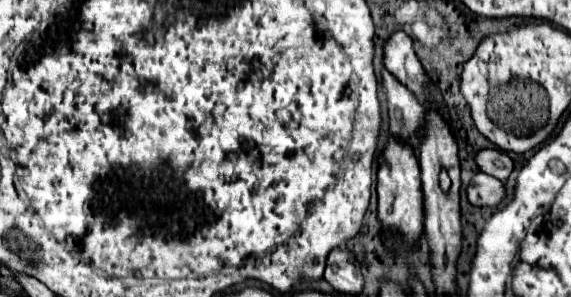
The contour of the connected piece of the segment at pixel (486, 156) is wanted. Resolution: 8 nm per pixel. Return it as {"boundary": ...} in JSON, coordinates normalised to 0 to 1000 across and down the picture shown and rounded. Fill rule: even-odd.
{"boundary":[[[841,505],[841,512],[834,512],[830,545],[834,545],[834,559],[837,559],[841,579],[858,586],[858,593],[879,606],[879,613],[897,579],[897,539],[879,505]]]}

